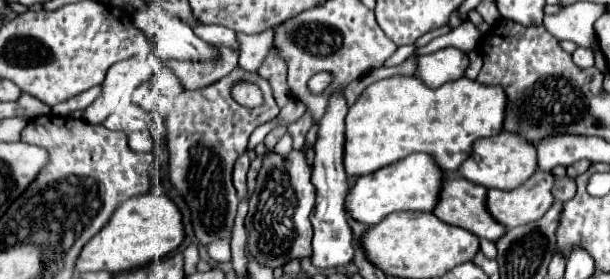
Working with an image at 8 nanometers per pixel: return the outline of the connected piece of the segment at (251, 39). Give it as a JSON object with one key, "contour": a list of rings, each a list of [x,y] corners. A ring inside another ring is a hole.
{"contour":[[[264,31],[262,35],[242,35],[240,33],[238,37],[240,37],[238,65],[248,73],[258,73],[272,45],[272,31]]]}

